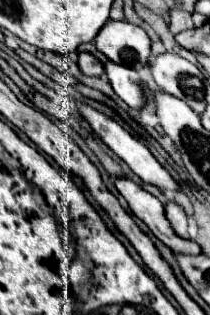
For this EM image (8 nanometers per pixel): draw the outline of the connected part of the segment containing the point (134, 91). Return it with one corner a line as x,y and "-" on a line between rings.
105,62
105,72
109,78
109,84
113,86
115,94
131,108
141,108
145,104
143,92
141,92
141,78
137,72
129,66
121,66
115,62

